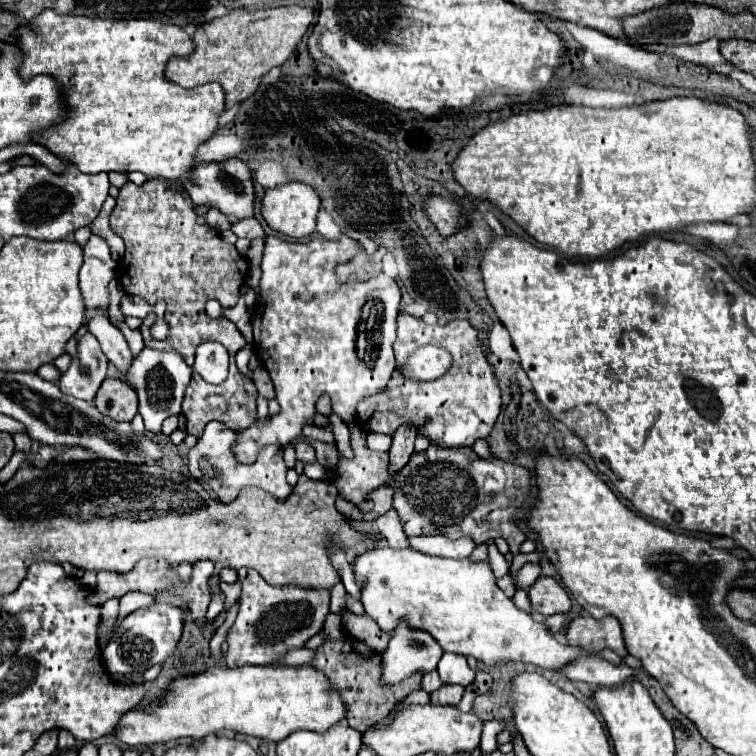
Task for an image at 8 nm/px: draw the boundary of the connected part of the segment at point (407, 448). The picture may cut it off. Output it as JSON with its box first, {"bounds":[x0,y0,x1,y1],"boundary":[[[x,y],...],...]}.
{"bounds":[389,426,417,474],"boundary":[[[403,426],[393,434],[393,444],[389,450],[391,474],[397,474],[407,464],[407,458],[413,454],[415,438],[417,438],[417,430],[409,426]]]}

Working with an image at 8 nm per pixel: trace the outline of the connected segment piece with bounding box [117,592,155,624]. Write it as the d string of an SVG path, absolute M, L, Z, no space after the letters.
M129 592L129 594L125 594L125 596L121 598L121 610L119 610L119 620L117 620L117 624L121 624L121 620L123 620L127 614L131 614L133 610L147 608L147 606L151 606L153 602L155 602L155 598L149 596L149 594L143 594L143 592Z

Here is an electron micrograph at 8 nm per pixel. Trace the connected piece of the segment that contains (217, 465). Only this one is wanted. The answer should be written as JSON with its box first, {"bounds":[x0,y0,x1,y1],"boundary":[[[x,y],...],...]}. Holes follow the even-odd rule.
{"bounds":[189,422,293,502],"boundary":[[[209,422],[203,436],[199,438],[199,444],[195,448],[191,448],[189,452],[189,472],[193,478],[201,478],[201,480],[207,480],[211,484],[211,488],[217,492],[219,500],[221,502],[231,502],[245,486],[255,486],[255,488],[261,488],[269,494],[273,494],[277,500],[285,500],[293,488],[287,484],[286,472],[287,467],[283,462],[283,454],[281,454],[281,446],[267,446],[259,452],[259,460],[251,466],[245,466],[245,464],[239,464],[235,458],[233,458],[233,444],[235,444],[235,438],[237,438],[237,432],[229,430],[225,424],[221,422]],[[201,460],[207,460],[213,468],[213,478],[209,480],[205,476],[205,472],[199,468],[199,462]]]}

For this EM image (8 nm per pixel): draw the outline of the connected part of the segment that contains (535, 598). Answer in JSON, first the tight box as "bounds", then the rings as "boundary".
{"bounds":[527,578,571,616],"boundary":[[[539,578],[527,594],[531,600],[531,608],[543,616],[569,612],[571,608],[569,594],[553,578]]]}

